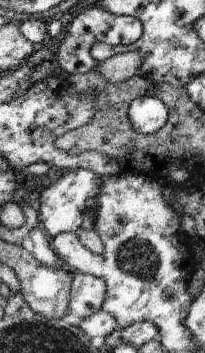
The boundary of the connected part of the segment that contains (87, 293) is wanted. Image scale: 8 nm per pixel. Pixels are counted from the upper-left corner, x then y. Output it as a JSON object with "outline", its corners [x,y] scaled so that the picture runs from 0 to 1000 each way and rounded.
{"outline":[[[366,771],[346,799],[346,856],[317,890],[366,890],[395,907],[434,901],[444,890],[493,878],[493,861],[512,856],[512,827],[522,805],[502,788]]]}

